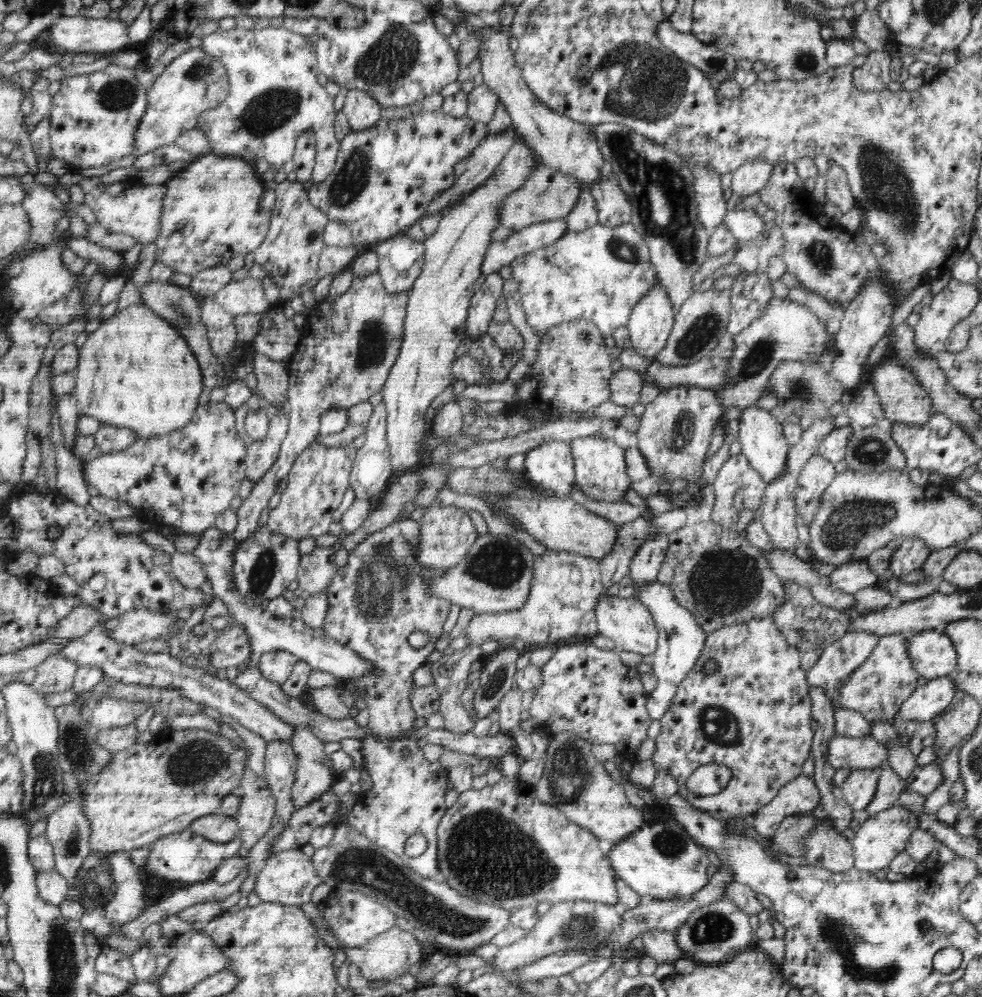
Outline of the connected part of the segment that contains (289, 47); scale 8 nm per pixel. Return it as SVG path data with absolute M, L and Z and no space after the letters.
M236 26L224 32L212 32L209 35L206 35L200 47L203 47L206 53L210 53L210 55L218 57L218 60L223 62L227 69L227 78L230 84L229 96L227 97L227 100L223 104L220 104L220 107L214 108L214 110L202 112L202 114L200 114L200 118L198 119L197 126L200 128L200 130L202 130L202 132L204 132L206 139L208 139L210 152L214 155L222 155L224 157L241 158L251 163L254 163L260 159L264 159L266 162L269 162L275 171L288 173L294 168L294 160L292 158L295 153L296 141L299 135L301 135L303 131L312 130L314 131L314 136L316 137L316 158L315 167L313 168L313 173L311 175L312 179L310 180L309 184L322 183L334 168L340 143L335 136L334 120L337 113L336 110L334 110L334 98L331 98L328 95L325 86L322 86L322 84L318 83L317 77L320 73L314 45L308 43L304 36L290 31L290 29L285 26L269 26L261 29L256 29L254 26L252 29L244 31L242 31L240 27Z

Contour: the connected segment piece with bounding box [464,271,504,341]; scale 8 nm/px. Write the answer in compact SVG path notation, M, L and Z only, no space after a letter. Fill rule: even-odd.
M498 271L492 272L492 274L486 275L480 289L473 292L465 322L465 337L475 341L488 332L488 326L495 313L496 302L503 294L503 282Z

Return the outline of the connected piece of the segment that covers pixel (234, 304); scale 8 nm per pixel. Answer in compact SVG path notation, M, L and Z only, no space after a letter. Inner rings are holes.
M248 276L245 279L230 281L213 297L233 316L243 313L264 313L271 303L266 299L261 284L260 279Z

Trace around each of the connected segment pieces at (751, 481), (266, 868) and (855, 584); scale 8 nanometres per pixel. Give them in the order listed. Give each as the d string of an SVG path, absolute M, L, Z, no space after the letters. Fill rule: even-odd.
M741 452L737 455L730 455L729 459L722 464L714 479L713 486L716 502L713 505L710 520L720 524L720 527L735 528L738 513L742 509L747 508L755 512L762 505L766 482L761 474L752 468L747 456Z
M293 849L270 856L266 864L258 871L253 890L263 902L301 907L302 904L312 902L312 890L322 882L311 858L300 849Z
M865 560L836 567L828 576L832 586L844 593L856 593L878 584L878 577Z

